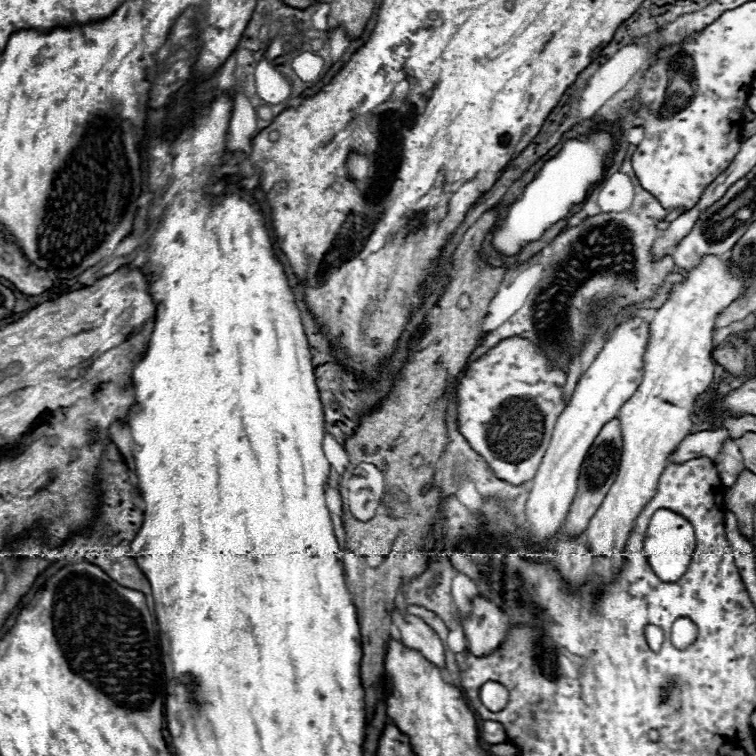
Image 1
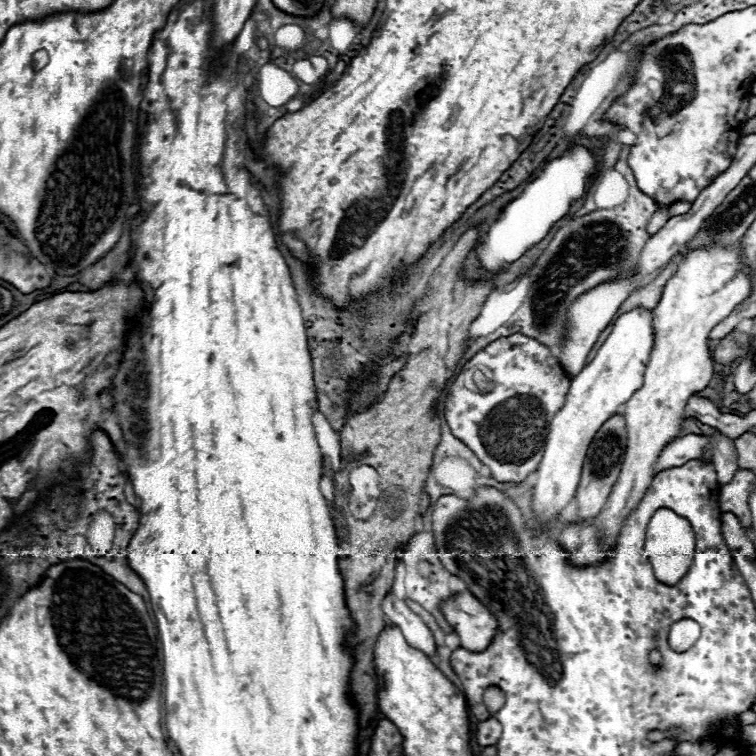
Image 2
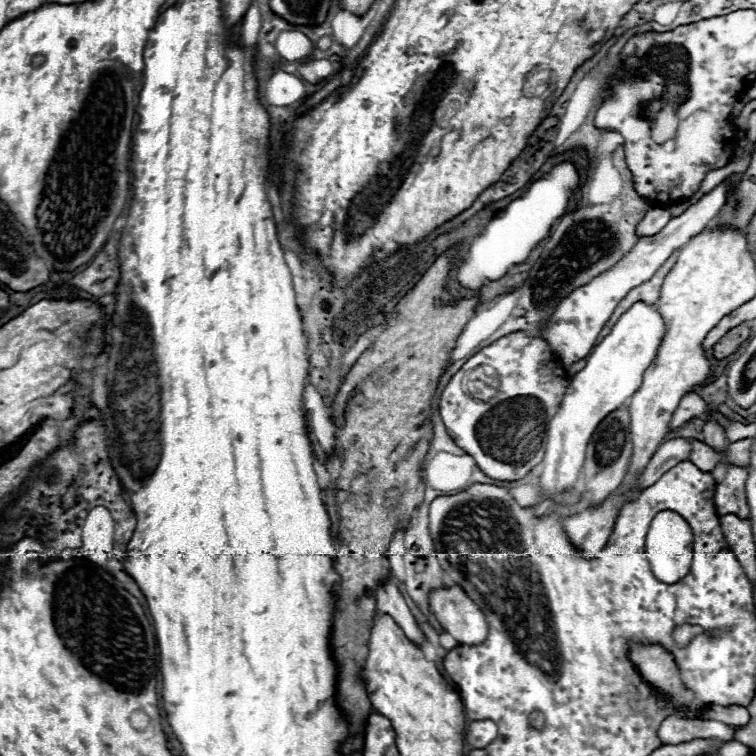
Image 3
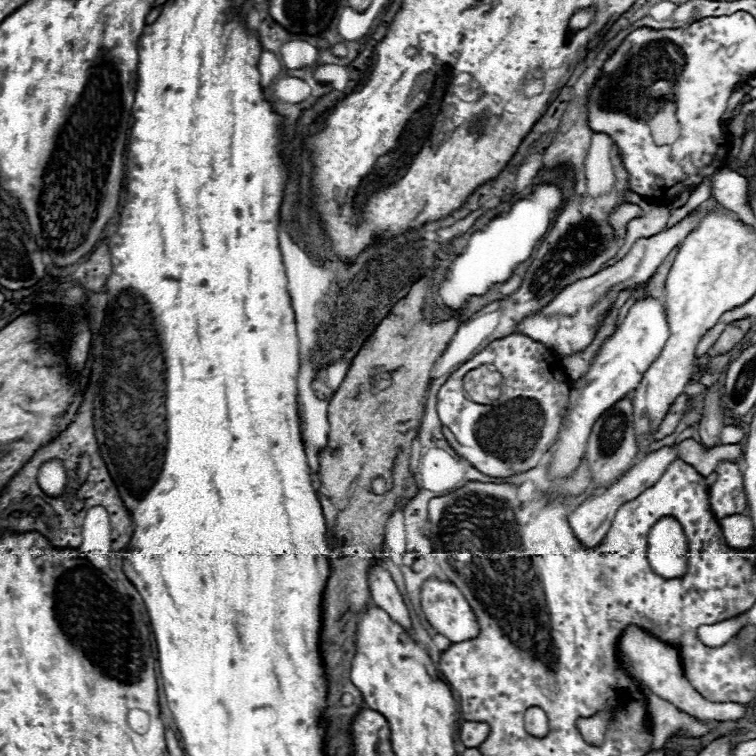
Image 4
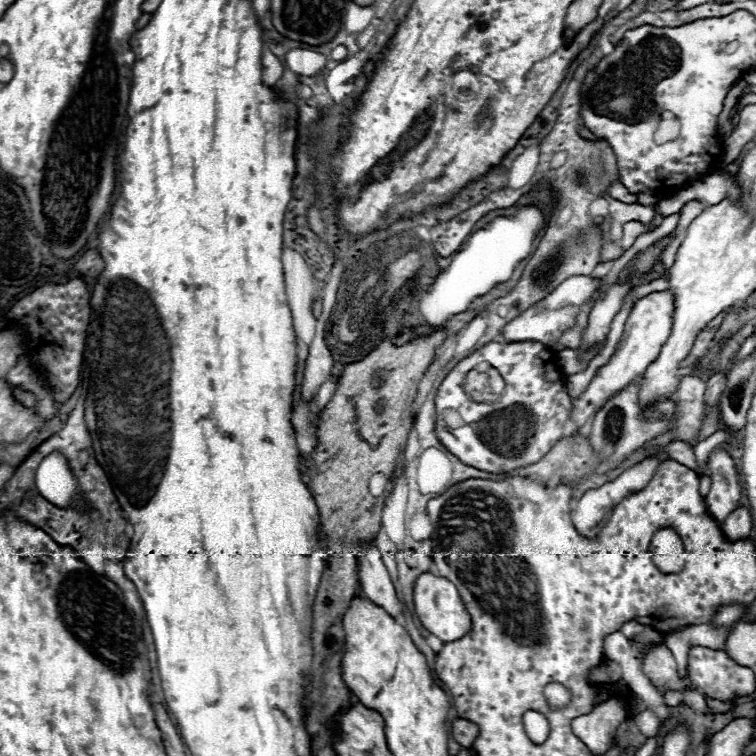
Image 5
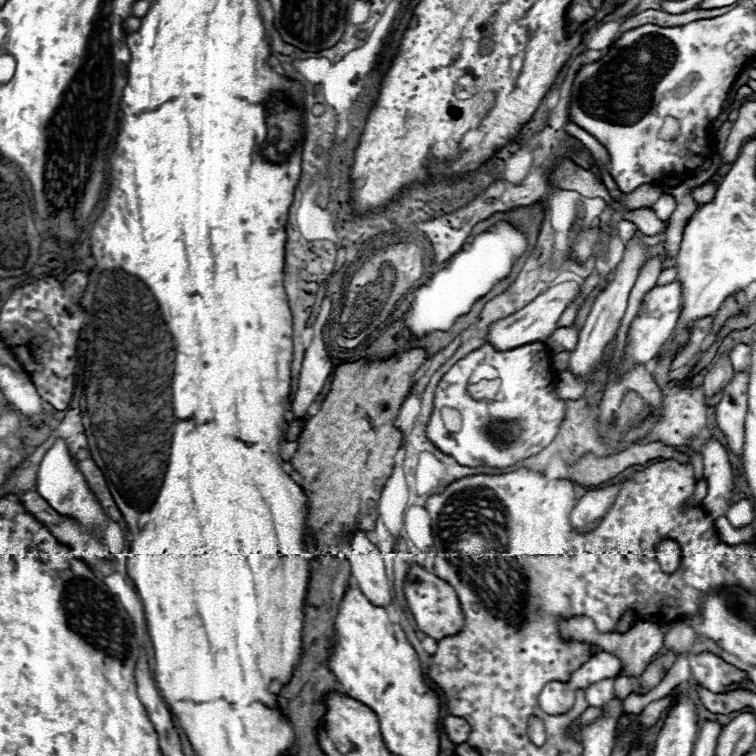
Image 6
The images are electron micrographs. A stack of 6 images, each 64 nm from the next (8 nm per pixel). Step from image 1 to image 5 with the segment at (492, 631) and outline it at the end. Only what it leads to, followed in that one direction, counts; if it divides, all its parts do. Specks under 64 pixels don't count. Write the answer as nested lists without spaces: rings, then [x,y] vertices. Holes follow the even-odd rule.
[[[430,572],[422,574],[414,586],[414,604],[416,604],[416,614],[420,616],[424,628],[430,630],[434,636],[442,638],[444,642],[462,638],[464,634],[468,634],[468,630],[472,630],[472,618],[470,618],[462,598],[460,598],[456,586],[452,582],[448,582],[446,578],[434,576]]]

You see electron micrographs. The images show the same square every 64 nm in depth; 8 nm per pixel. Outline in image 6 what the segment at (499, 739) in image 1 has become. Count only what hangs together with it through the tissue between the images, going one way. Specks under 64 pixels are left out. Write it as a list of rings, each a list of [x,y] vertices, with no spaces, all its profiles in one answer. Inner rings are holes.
[[[446,716],[442,720],[444,724],[444,730],[448,734],[448,738],[454,742],[454,744],[464,744],[468,742],[468,734],[470,734],[470,724],[464,720],[464,718],[458,718],[458,716]]]

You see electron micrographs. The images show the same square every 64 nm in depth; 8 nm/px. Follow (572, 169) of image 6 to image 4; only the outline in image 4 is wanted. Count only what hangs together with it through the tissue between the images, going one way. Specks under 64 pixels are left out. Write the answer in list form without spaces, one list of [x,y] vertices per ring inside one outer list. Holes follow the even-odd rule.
[[[632,204],[632,206],[620,206],[612,216],[610,216],[610,224],[614,226],[614,230],[616,230],[616,234],[620,236],[622,232],[624,232],[624,224],[628,222],[628,220],[632,220],[632,218],[640,218],[642,216],[642,210],[640,210],[640,206],[636,206],[636,204]]]

